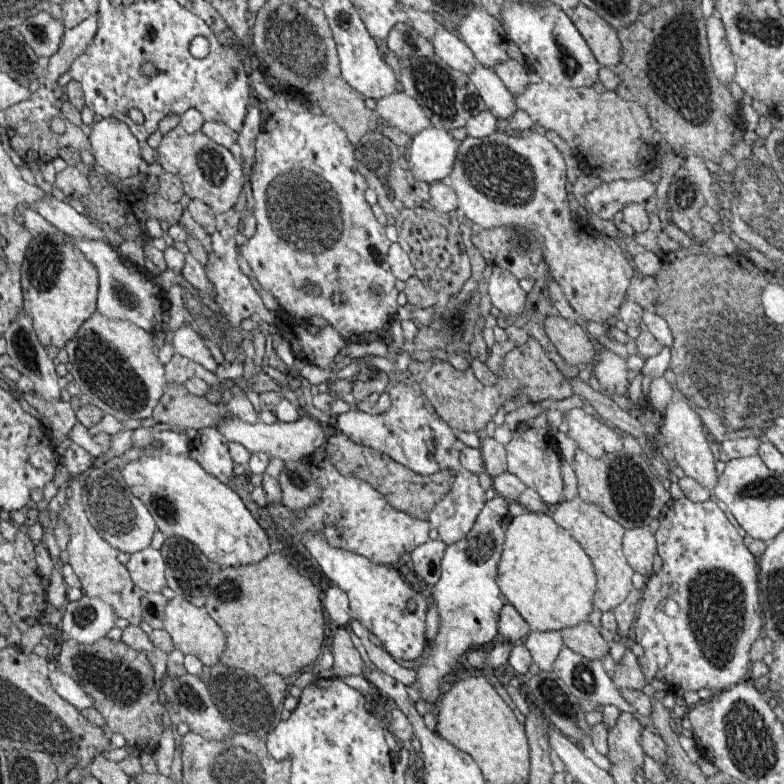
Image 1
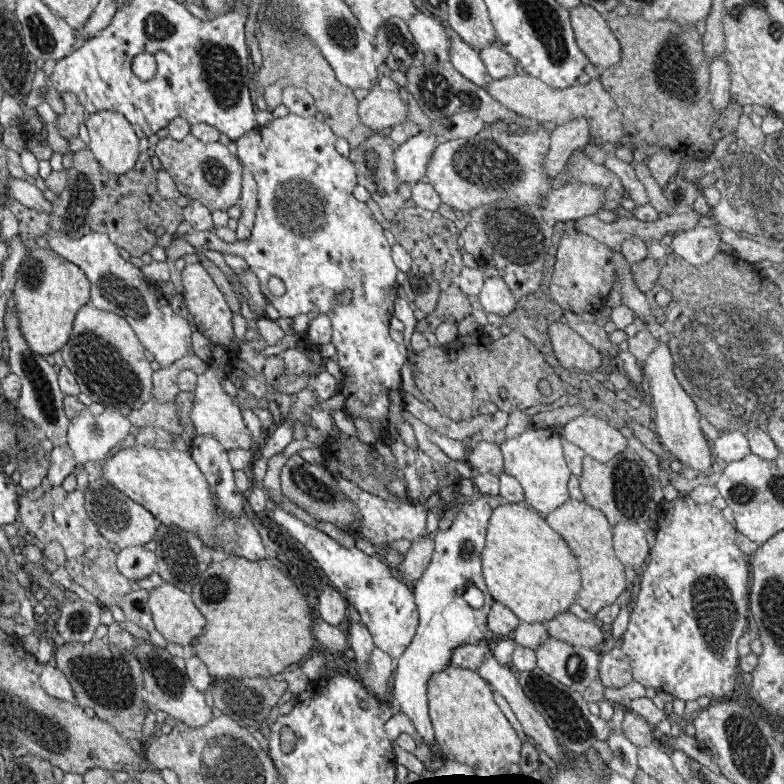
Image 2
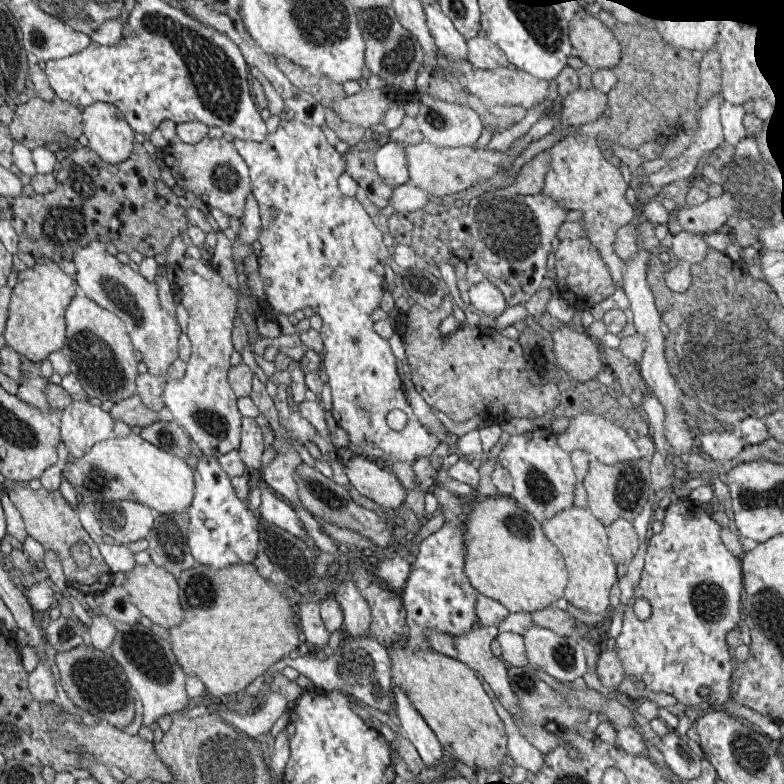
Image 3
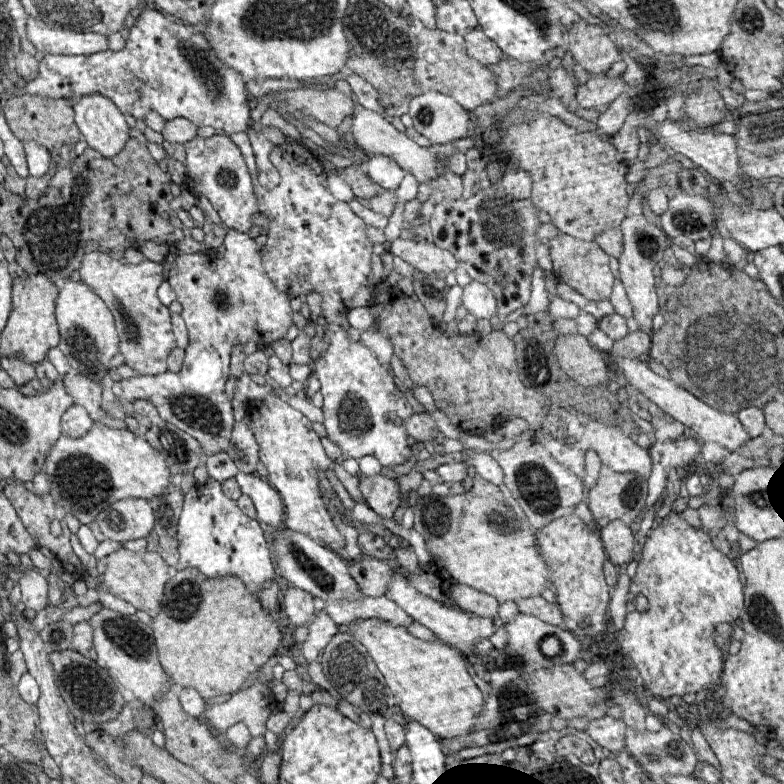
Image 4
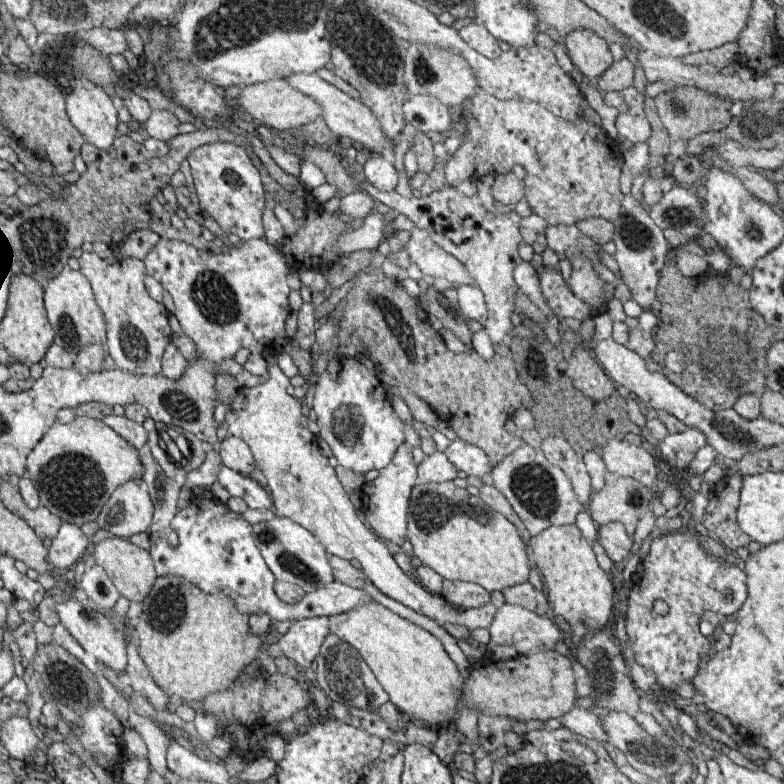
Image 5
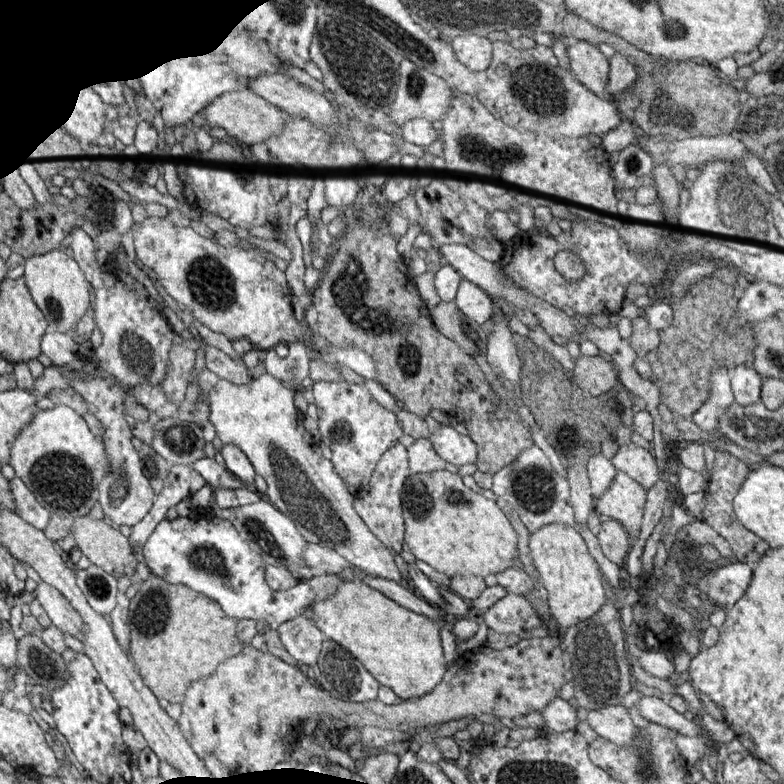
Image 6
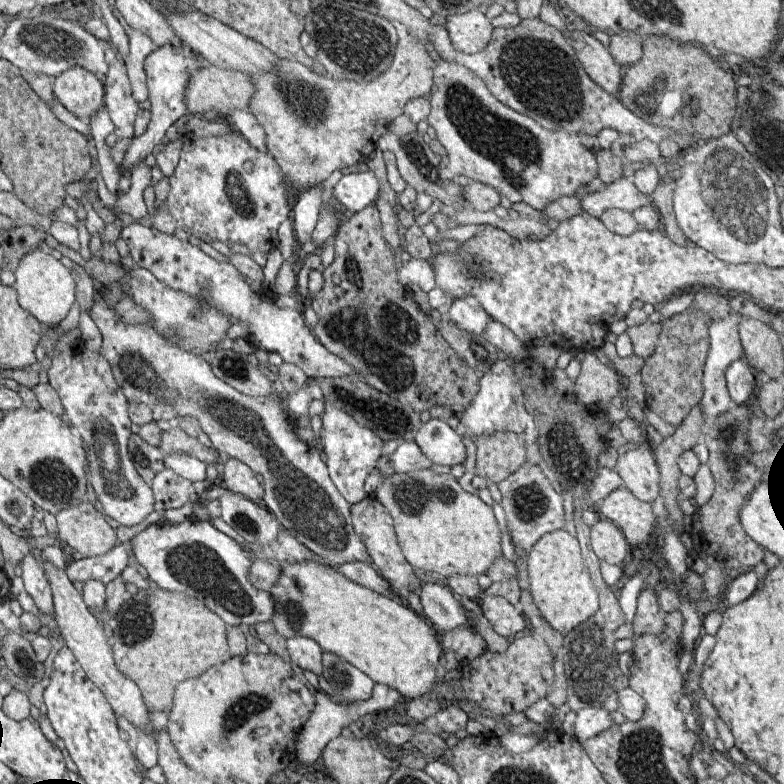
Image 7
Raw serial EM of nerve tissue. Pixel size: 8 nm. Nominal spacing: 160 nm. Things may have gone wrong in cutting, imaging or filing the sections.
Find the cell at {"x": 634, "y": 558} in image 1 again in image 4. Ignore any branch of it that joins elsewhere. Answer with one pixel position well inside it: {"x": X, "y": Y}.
{"x": 618, "y": 541}

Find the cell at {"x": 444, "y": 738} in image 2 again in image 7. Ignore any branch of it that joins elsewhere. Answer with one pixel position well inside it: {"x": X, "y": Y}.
{"x": 385, "y": 638}

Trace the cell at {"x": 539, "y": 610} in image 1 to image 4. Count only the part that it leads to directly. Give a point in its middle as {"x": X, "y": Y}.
{"x": 485, "y": 546}

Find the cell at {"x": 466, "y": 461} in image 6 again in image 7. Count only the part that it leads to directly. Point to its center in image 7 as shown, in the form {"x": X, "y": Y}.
{"x": 442, "y": 445}

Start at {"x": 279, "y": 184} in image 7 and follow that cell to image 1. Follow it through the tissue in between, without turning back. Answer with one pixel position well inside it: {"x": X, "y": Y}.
{"x": 210, "y": 173}

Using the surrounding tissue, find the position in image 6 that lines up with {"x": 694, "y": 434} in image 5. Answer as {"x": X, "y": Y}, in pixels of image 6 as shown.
{"x": 695, "y": 428}

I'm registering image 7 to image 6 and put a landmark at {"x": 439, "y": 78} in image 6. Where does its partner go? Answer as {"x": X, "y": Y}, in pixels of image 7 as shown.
{"x": 442, "y": 60}

